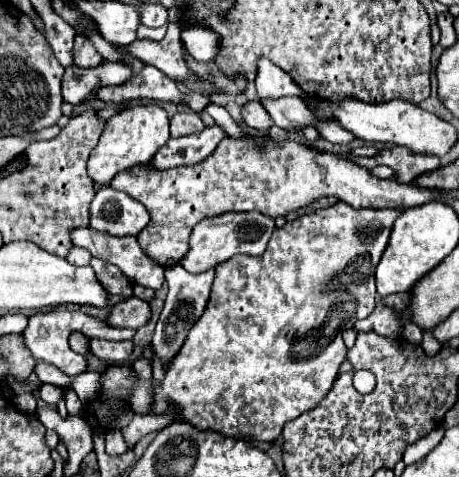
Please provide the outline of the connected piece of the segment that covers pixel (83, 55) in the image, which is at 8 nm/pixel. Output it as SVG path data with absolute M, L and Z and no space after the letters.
M78 33L78 35L76 35L76 41L74 41L74 63L76 63L78 67L98 67L102 61L104 61L104 59L102 59L102 55L94 49L92 41L90 41L86 35Z

